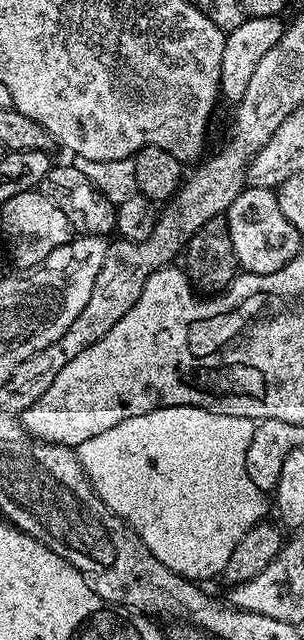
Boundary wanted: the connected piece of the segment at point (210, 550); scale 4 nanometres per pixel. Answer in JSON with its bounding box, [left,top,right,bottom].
[76,406,268,582]

